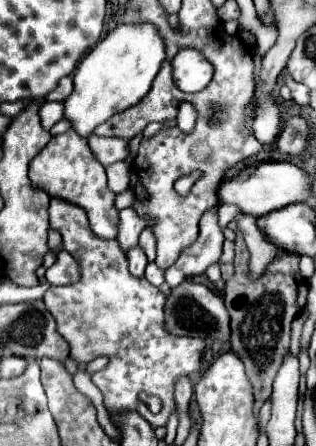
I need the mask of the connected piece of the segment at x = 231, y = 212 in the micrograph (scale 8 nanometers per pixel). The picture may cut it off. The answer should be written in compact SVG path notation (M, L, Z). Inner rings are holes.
M220 204L218 206L218 216L220 216L220 226L226 228L236 216L240 214L240 208L234 204Z

